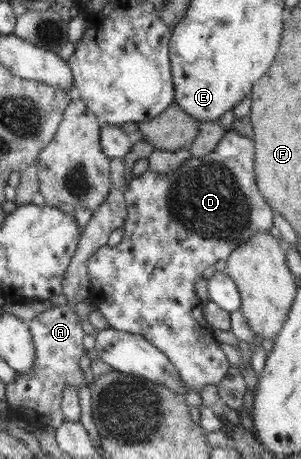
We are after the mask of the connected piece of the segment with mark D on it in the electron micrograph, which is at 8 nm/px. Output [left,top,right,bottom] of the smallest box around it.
[87,128,273,393]

